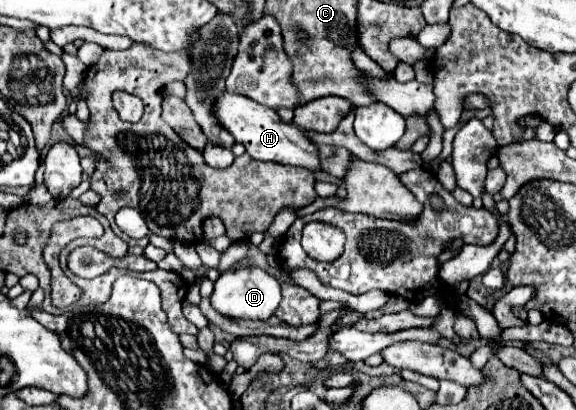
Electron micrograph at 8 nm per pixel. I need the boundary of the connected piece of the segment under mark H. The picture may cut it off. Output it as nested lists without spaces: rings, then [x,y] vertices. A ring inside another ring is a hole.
[[[222,91],[214,105],[212,105],[212,115],[216,121],[238,141],[246,147],[246,151],[260,161],[274,161],[274,163],[288,163],[288,165],[300,165],[304,169],[318,171],[318,157],[316,157],[316,145],[310,143],[304,133],[296,125],[284,123],[278,113],[270,107],[264,107],[248,97],[242,97],[238,93]]]

